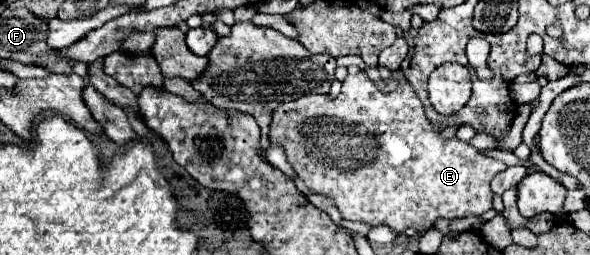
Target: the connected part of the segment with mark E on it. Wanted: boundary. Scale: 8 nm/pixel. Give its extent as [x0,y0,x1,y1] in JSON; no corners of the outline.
[268,71,508,233]

